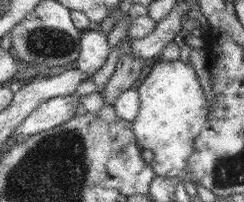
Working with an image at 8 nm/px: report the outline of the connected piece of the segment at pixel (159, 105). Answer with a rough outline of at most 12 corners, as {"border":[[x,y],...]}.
{"border":[[190,64],[152,65],[131,130],[154,175],[180,175],[208,117]]}

